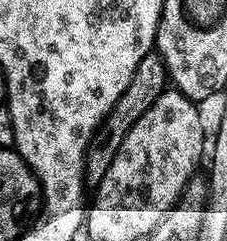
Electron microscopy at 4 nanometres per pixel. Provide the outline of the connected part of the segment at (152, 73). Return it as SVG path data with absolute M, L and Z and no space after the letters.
M156 53L146 55L144 61L140 61L140 65L136 65L136 73L132 73L132 81L128 81L128 89L124 89L124 93L120 93L120 97L112 105L112 109L102 118L102 123L94 132L94 138L90 140L84 161L87 188L96 189L100 185L104 173L108 173L108 169L116 157L122 139L128 137L128 129L132 129L132 125L136 125L136 121L146 112L148 105L152 105L152 101L156 101L156 97L160 97L160 93L167 90L167 87L168 76L164 61Z

